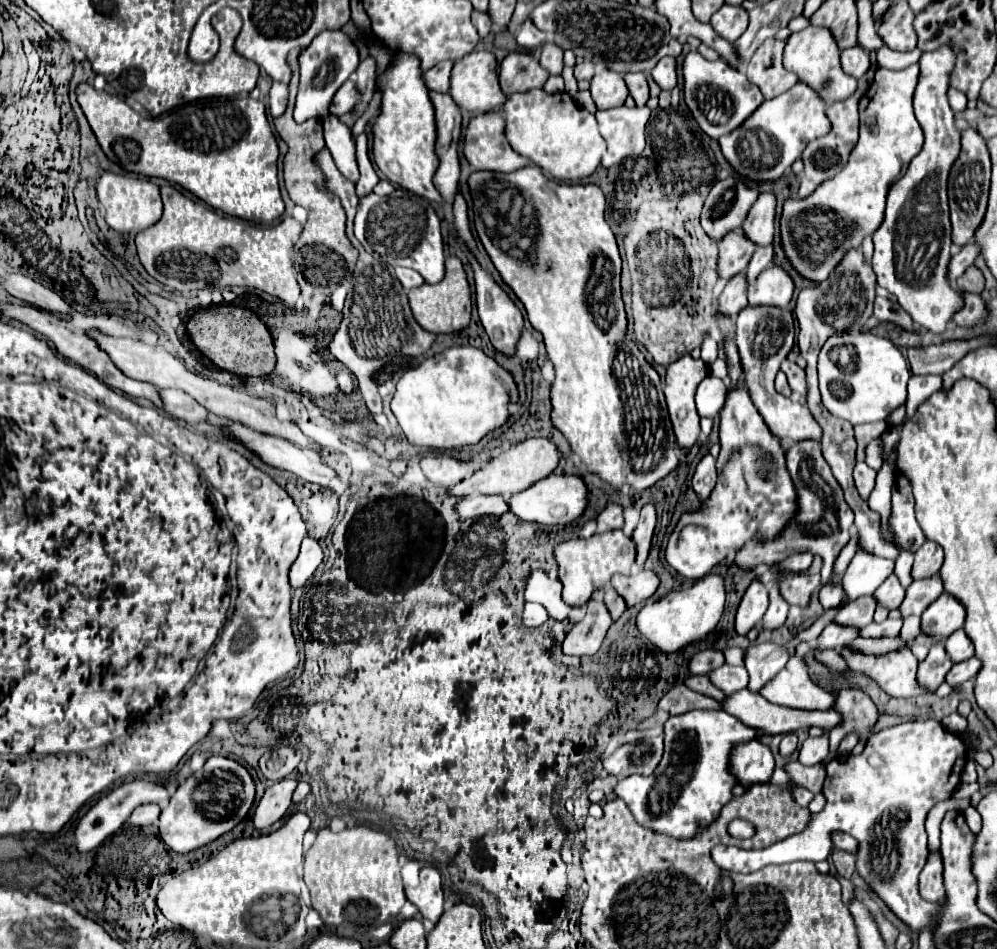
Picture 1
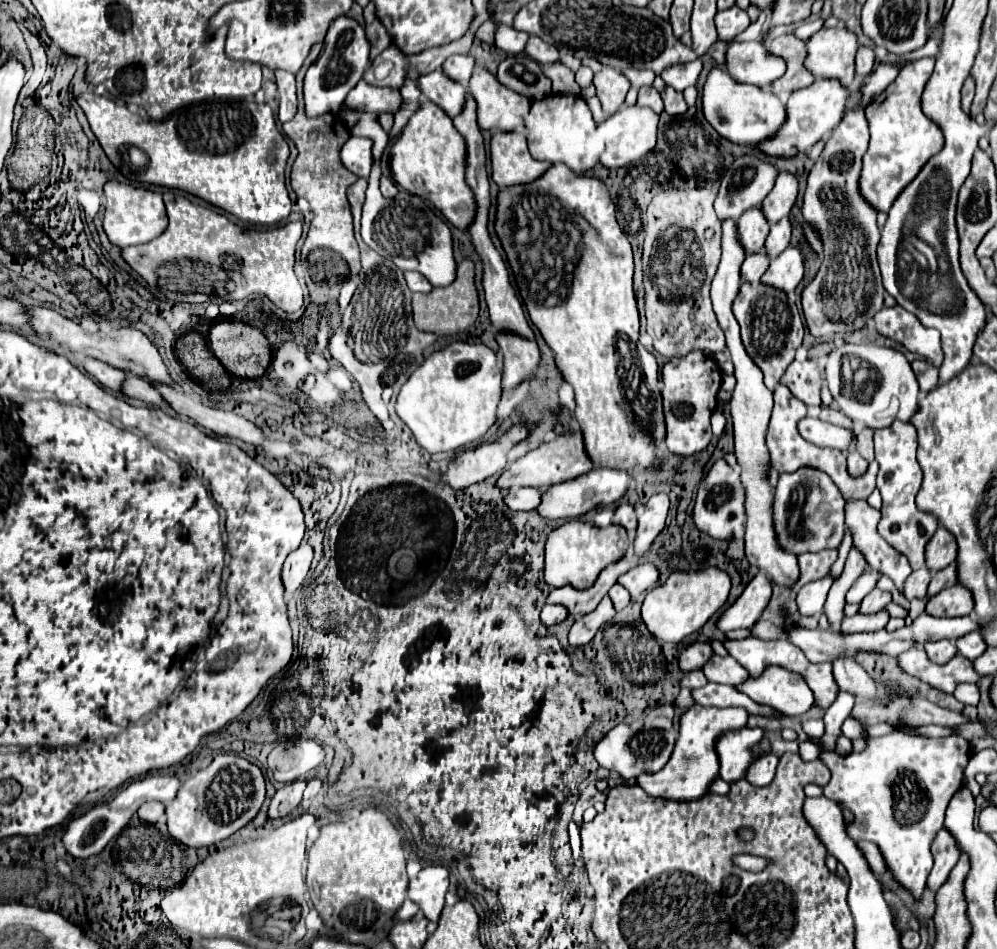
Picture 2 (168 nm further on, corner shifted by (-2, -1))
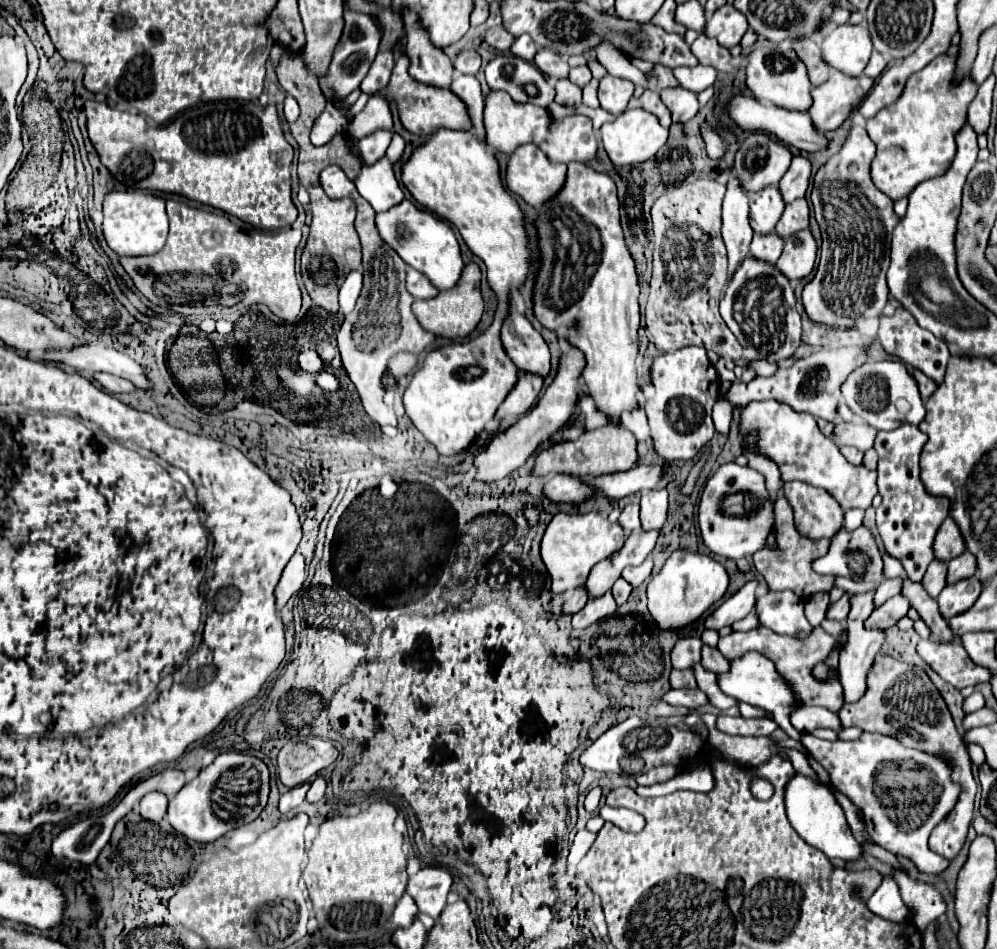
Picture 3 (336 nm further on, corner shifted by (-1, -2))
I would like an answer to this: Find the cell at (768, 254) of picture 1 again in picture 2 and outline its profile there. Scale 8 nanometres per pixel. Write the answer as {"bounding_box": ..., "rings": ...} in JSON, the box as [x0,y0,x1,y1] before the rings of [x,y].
{"bounding_box":[764,218,790,260],"rings":[[[782,218],[776,226],[770,228],[764,250],[766,254],[770,254],[770,260],[774,260],[782,250],[788,248],[788,244],[790,244],[790,220]]]}

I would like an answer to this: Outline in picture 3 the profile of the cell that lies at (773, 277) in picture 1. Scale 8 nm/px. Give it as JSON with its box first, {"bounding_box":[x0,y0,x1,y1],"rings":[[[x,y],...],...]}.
{"bounding_box":[777,229,817,281],"rings":[[[803,229],[785,241],[785,249],[777,261],[777,267],[785,277],[797,281],[813,271],[815,257],[817,257],[817,241],[811,235],[811,229]]]}

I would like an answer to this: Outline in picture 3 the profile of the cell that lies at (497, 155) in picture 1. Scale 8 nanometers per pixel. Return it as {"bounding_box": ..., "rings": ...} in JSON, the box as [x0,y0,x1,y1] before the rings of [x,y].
{"bounding_box":[507,145,567,205],"rings":[[[523,145],[507,165],[507,187],[527,205],[541,205],[553,199],[565,185],[567,165],[551,163],[537,145]]]}

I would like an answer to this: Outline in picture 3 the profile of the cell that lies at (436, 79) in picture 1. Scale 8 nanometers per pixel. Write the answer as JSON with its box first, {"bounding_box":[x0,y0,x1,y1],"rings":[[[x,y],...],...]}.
{"bounding_box":[453,51,481,75],"rings":[[[461,51],[455,61],[453,61],[453,67],[459,71],[459,73],[465,73],[465,75],[475,75],[481,67],[481,55],[477,51]]]}

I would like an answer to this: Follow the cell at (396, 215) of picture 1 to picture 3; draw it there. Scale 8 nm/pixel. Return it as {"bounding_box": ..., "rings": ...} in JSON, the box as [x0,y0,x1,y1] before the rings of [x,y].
{"bounding_box":[377,199,463,291],"rings":[[[405,199],[403,203],[399,203],[399,205],[401,205],[401,215],[395,215],[395,211],[393,211],[395,207],[391,207],[389,211],[385,211],[385,213],[389,213],[389,215],[379,215],[379,213],[377,213],[377,231],[379,231],[381,239],[383,239],[387,245],[391,245],[407,265],[411,265],[413,269],[417,269],[417,271],[421,271],[423,275],[427,275],[429,281],[431,281],[439,291],[451,289],[451,287],[459,281],[461,271],[463,271],[463,261],[461,261],[461,253],[459,253],[459,243],[457,243],[457,237],[455,237],[453,229],[451,229],[449,223],[443,221],[441,217],[437,217],[437,215],[433,215],[433,213],[429,213],[429,211],[417,209],[417,207],[415,207],[411,201],[407,201],[407,199]]]}

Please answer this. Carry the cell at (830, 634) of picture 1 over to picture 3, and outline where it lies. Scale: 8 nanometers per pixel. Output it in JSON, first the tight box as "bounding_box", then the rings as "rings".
{"bounding_box":[867,595,911,629],"rings":[[[895,595],[893,599],[889,599],[887,603],[883,603],[881,607],[877,607],[873,611],[873,615],[867,619],[867,627],[873,627],[873,629],[889,629],[901,617],[905,617],[909,609],[911,609],[909,599],[905,599],[905,595]]]}

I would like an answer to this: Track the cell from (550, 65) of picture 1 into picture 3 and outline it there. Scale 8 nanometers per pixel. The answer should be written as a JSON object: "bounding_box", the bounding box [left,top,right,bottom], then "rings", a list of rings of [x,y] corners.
{"bounding_box":[555,79,581,105],"rings":[[[559,79],[555,83],[557,95],[555,101],[559,105],[581,105],[581,87],[573,85],[569,79]]]}

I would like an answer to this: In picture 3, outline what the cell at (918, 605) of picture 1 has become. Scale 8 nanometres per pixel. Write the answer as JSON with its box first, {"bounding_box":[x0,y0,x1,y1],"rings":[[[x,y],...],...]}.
{"bounding_box":[947,551,977,583],"rings":[[[963,551],[959,557],[949,561],[949,573],[947,573],[947,583],[957,583],[961,579],[973,577],[977,571],[977,559],[973,559],[971,551]]]}

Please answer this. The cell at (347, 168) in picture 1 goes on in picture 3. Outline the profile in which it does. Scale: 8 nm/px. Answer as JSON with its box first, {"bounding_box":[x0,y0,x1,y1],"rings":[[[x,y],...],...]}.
{"bounding_box":[359,129,393,165],"rings":[[[377,129],[371,135],[363,137],[359,141],[359,149],[361,149],[361,157],[365,159],[365,163],[371,165],[377,159],[381,159],[385,155],[391,139],[393,139],[393,131],[385,131],[385,129]]]}

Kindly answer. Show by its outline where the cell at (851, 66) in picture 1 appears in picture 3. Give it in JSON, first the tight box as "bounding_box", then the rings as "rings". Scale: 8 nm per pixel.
{"bounding_box":[865,51,887,79],"rings":[[[873,51],[873,55],[871,55],[871,61],[869,61],[869,65],[865,67],[865,75],[867,77],[873,77],[873,79],[877,79],[885,69],[887,69],[887,59],[881,55],[881,53],[877,53],[877,51]]]}

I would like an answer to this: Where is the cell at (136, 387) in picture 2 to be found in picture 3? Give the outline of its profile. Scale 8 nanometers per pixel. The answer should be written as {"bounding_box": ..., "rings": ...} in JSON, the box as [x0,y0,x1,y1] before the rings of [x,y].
{"bounding_box":[95,373,133,393],"rings":[[[95,373],[95,379],[103,385],[103,389],[107,389],[109,393],[125,393],[133,389],[133,383],[129,383],[127,379],[109,375],[109,373]]]}

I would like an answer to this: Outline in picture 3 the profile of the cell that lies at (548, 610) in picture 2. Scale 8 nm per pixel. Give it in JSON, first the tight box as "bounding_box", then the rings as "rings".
{"bounding_box":[563,587,589,613],"rings":[[[577,587],[569,593],[565,593],[565,605],[563,611],[565,613],[577,613],[581,607],[585,607],[585,603],[589,601],[589,593],[585,587]]]}

